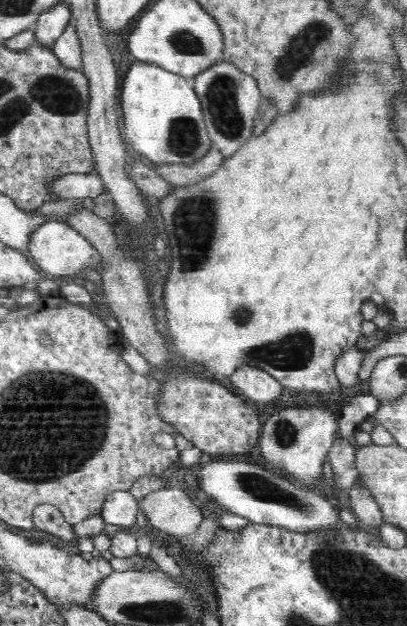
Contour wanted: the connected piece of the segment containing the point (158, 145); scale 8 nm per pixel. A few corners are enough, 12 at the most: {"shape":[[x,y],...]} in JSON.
{"shape":[[133,64],[123,132],[154,164],[211,149],[194,77]]}

